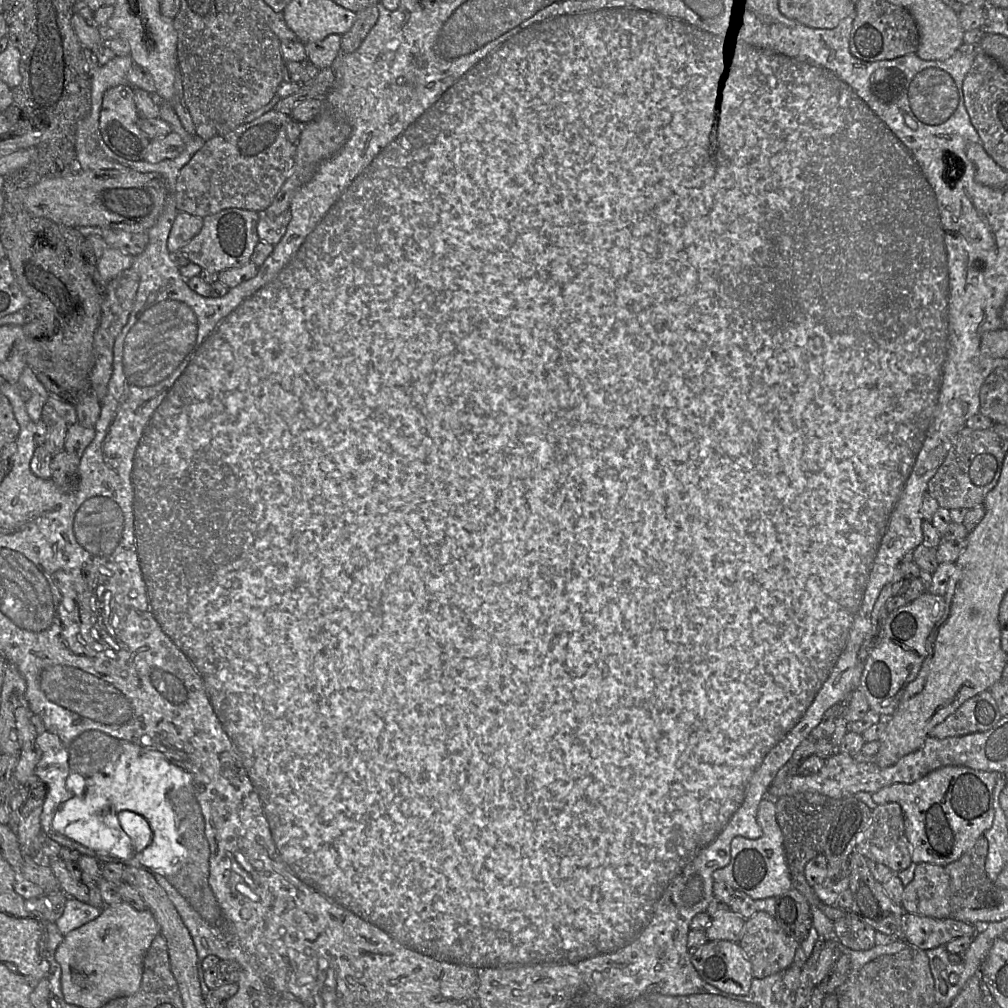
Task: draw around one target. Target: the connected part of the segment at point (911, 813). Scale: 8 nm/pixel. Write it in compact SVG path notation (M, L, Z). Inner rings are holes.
M945 766L913 783L894 783L871 795L876 804L896 802L901 806L912 862L945 867L958 860L992 826L993 791L1001 776L965 766Z

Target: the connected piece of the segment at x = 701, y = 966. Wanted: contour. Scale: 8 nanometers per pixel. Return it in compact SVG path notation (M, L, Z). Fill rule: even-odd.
M708 941L691 955L691 962L700 978L715 988L738 996L749 993L754 976L739 943Z

